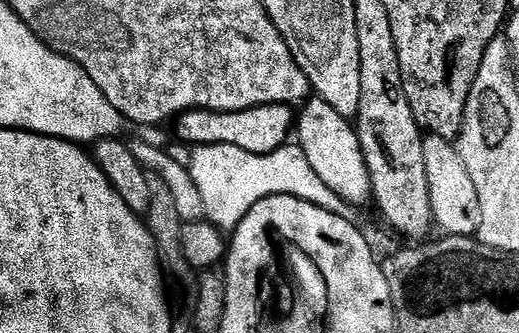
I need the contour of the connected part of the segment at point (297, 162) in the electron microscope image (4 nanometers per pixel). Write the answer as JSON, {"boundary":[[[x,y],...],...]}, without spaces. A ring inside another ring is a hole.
{"boundary":[[[234,144],[202,145],[193,148],[191,161],[188,161],[193,182],[204,198],[207,218],[223,232],[230,233],[237,229],[252,207],[260,199],[283,196],[304,199],[316,207],[324,207],[332,211],[332,215],[340,215],[340,219],[348,219],[357,229],[365,230],[366,217],[363,210],[350,205],[316,171],[312,171],[312,163],[302,153],[301,148],[283,147],[268,156],[252,155]]]}

